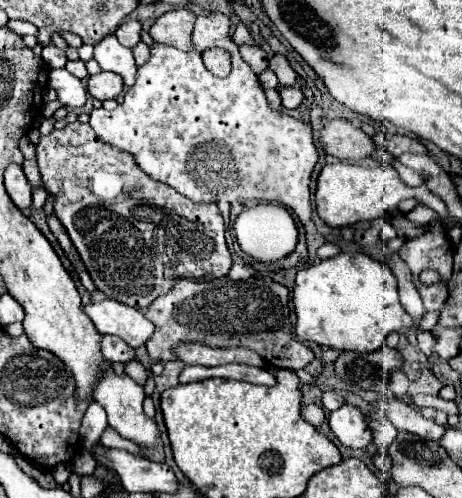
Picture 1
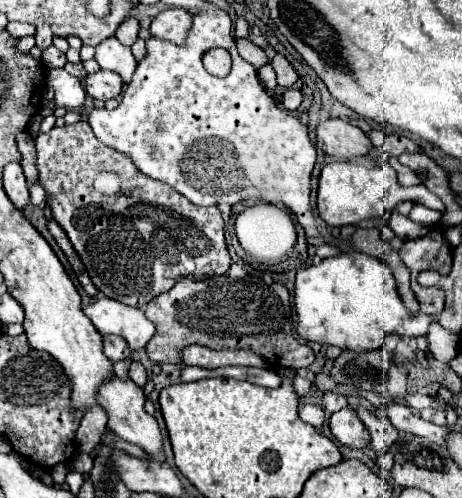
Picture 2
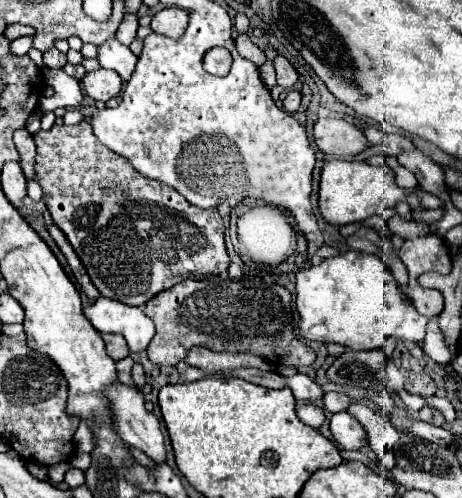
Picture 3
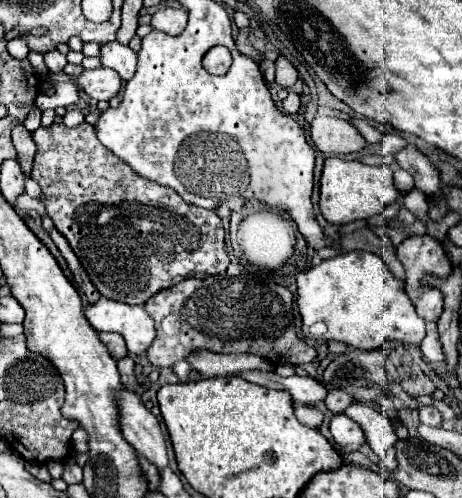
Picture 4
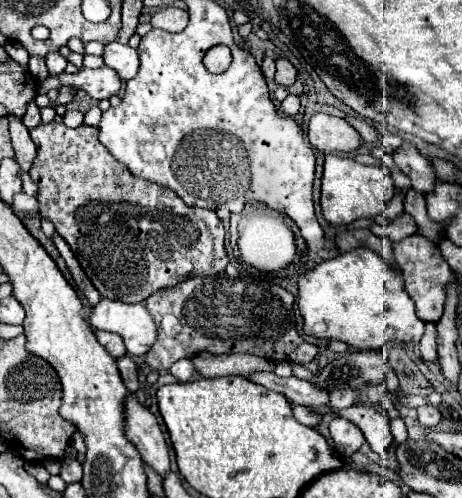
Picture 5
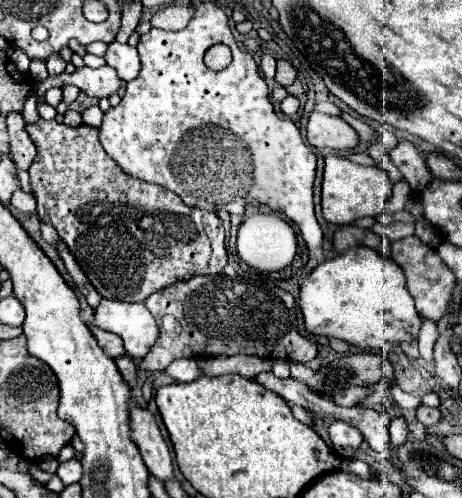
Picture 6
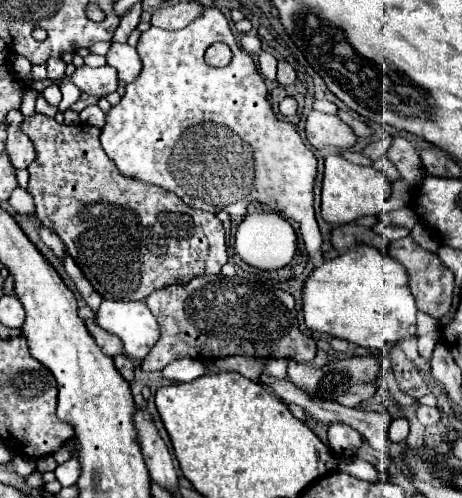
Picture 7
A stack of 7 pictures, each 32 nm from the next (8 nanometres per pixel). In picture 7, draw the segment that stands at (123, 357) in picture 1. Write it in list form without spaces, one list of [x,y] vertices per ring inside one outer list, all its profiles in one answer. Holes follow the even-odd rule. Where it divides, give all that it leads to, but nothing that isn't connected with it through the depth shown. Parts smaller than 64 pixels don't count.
[[[86,320],[86,328],[88,328],[88,332],[94,336],[96,344],[102,348],[104,354],[108,354],[108,356],[112,356],[112,358],[124,354],[124,350],[122,350],[122,342],[120,342],[118,336],[108,334],[108,332],[102,330],[100,326],[96,326],[94,320]]]

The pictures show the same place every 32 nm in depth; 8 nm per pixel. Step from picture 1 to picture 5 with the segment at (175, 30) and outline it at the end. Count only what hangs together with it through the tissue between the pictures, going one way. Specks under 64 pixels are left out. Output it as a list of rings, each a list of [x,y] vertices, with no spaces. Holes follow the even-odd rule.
[[[162,8],[152,16],[152,26],[166,32],[182,32],[188,24],[188,12],[182,8]]]

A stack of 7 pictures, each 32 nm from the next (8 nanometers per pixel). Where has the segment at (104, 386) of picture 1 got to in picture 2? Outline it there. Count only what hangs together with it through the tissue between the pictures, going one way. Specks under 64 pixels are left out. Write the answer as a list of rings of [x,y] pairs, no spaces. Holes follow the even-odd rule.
[[[112,376],[110,380],[106,380],[98,388],[98,402],[102,404],[102,408],[108,414],[108,428],[114,430],[120,438],[140,446],[150,456],[156,456],[162,450],[162,434],[160,434],[156,418],[146,414],[144,400],[146,400],[146,396],[144,396],[142,388],[136,386],[130,378],[128,380],[120,380],[118,376]]]

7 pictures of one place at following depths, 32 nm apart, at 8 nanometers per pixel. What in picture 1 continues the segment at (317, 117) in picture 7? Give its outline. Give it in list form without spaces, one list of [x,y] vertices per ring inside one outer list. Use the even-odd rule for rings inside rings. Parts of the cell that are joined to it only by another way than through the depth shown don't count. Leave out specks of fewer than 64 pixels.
[[[332,120],[326,124],[322,128],[320,142],[326,154],[348,162],[370,158],[376,150],[374,140],[348,120]]]

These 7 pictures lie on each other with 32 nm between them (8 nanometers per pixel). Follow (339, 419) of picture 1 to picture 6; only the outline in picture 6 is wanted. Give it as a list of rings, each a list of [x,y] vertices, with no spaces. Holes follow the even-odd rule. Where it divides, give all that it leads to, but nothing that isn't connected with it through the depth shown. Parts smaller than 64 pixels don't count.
[[[334,420],[330,424],[330,438],[334,444],[334,452],[340,458],[352,458],[354,452],[364,442],[364,436],[358,428],[352,428],[352,424],[346,424],[340,420]]]

